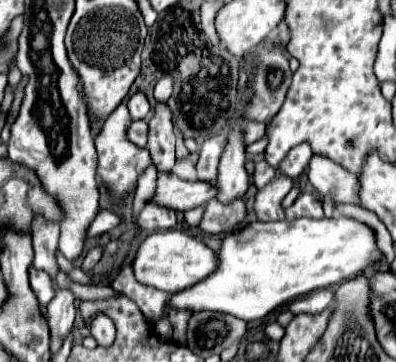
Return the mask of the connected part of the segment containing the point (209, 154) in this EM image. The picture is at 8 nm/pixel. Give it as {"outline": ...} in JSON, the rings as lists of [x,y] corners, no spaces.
{"outline":[[[222,130],[218,136],[208,138],[202,144],[200,158],[198,158],[198,164],[196,164],[200,180],[216,180],[218,162],[220,162],[220,154],[224,150],[224,144],[226,144],[226,130]]]}

